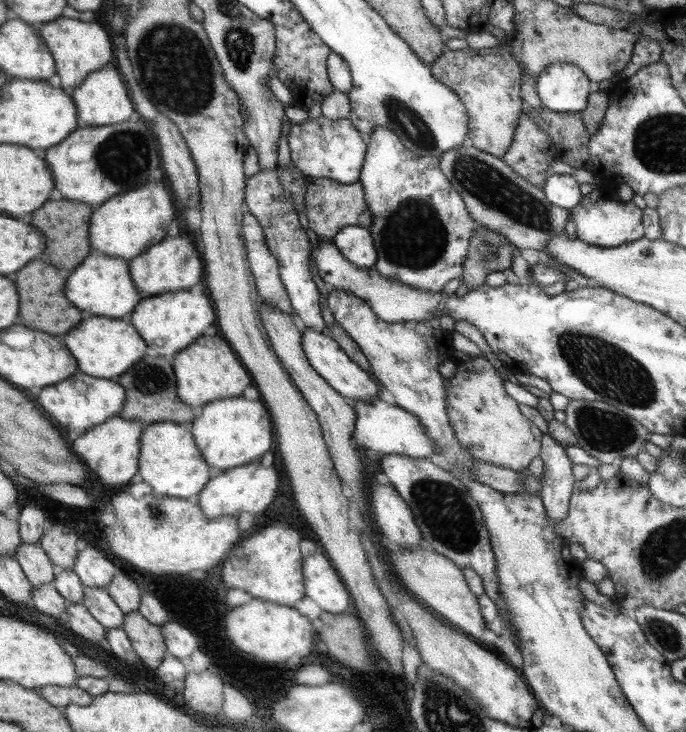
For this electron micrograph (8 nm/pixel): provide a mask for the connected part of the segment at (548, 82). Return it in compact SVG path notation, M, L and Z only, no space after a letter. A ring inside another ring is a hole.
M555 62L537 76L536 90L546 108L561 113L582 113L595 84L574 63Z

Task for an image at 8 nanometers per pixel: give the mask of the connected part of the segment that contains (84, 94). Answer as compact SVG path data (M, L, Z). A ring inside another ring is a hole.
M106 66L90 73L78 89L73 89L70 92L74 104L77 106L80 126L110 126L126 122L136 112L134 106L132 106L130 96L128 96L126 85L128 84L122 82L116 68Z

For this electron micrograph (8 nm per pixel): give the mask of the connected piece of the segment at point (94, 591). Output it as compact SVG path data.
M84 587L83 602L88 612L108 628L123 628L125 612L114 602L105 588Z

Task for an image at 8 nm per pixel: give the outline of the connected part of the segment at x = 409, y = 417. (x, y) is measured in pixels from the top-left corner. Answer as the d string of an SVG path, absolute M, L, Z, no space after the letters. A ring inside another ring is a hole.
M376 397L371 401L351 401L357 413L356 428L353 439L360 449L374 450L378 457L389 454L401 454L412 458L428 459L439 452L438 446L432 442L422 422L410 411L385 399Z

